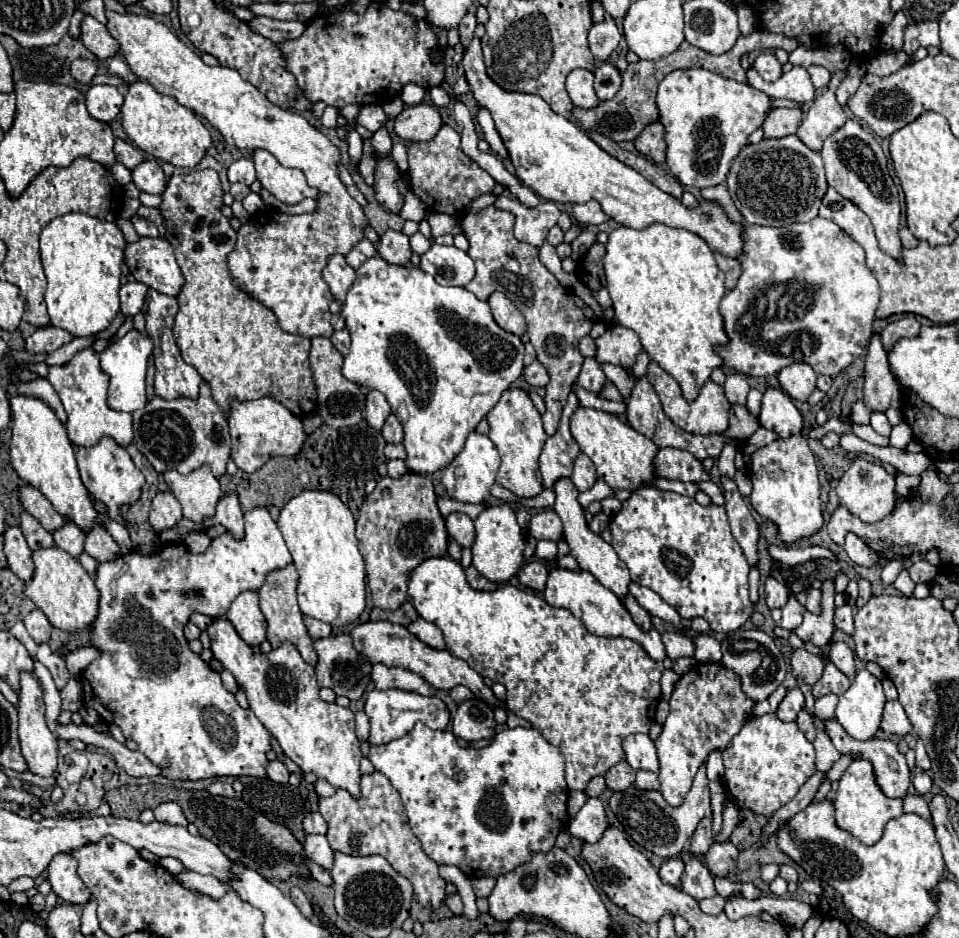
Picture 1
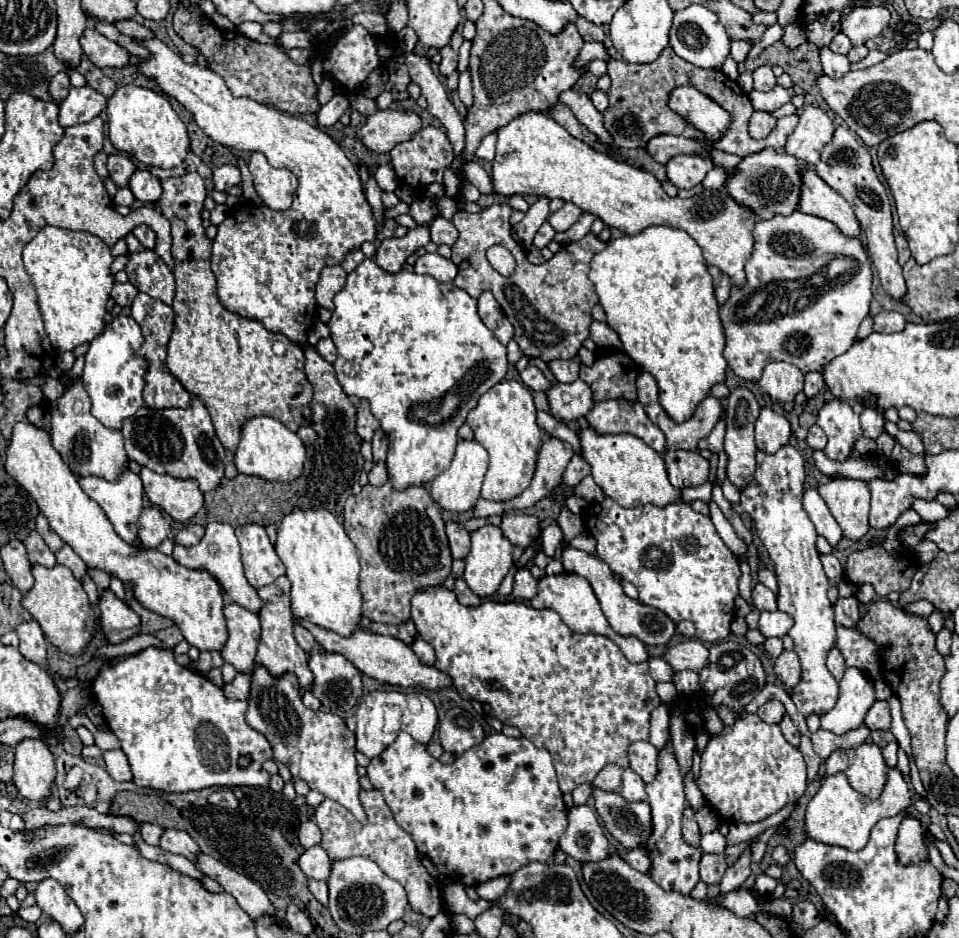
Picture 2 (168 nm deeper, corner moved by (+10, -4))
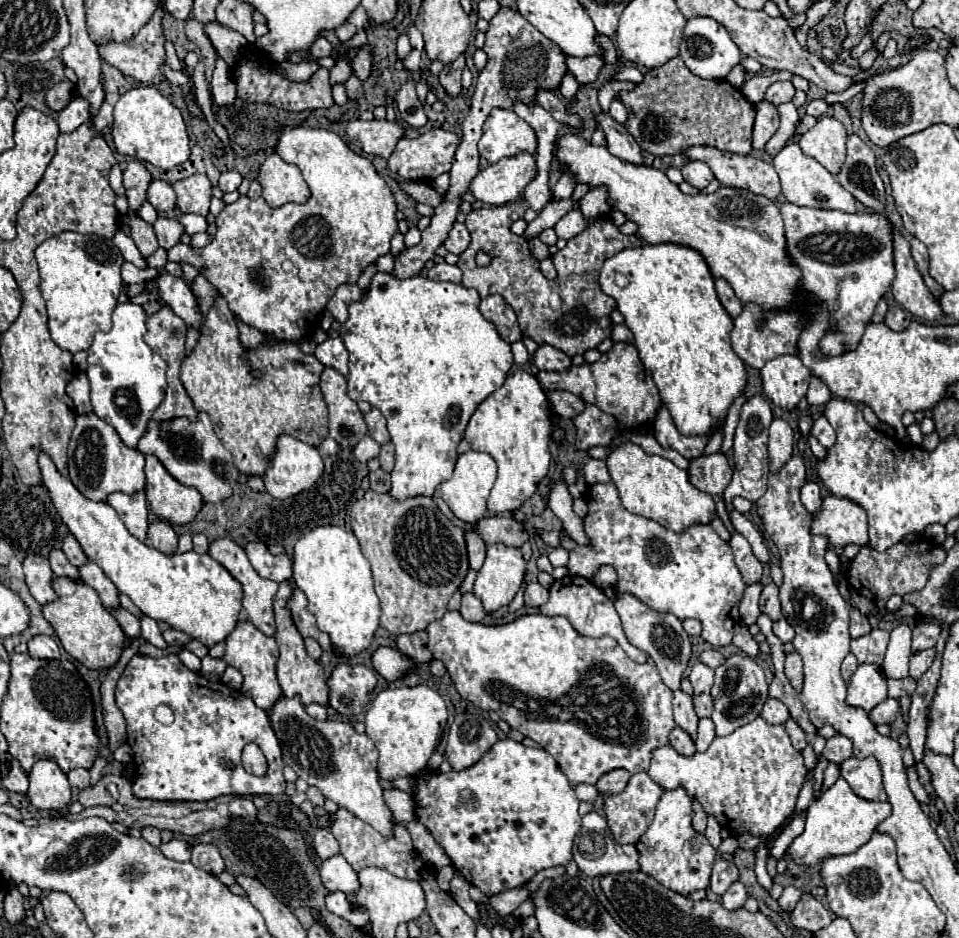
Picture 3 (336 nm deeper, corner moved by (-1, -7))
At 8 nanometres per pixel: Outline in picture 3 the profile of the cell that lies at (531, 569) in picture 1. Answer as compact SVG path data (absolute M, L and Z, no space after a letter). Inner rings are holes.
M530 582L524 590L524 600L526 600L526 606L538 608L548 600L548 590L540 582Z

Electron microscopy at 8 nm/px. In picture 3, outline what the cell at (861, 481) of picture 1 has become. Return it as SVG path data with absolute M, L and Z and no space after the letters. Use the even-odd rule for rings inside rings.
M830 494L822 502L822 512L814 516L812 532L828 536L830 546L848 546L848 544L866 546L868 544L866 512L860 504Z

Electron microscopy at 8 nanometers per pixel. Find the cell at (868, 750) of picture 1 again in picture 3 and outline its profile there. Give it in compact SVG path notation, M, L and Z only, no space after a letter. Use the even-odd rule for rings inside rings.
M850 756L840 764L840 776L850 784L850 788L866 800L886 800L882 784L882 768L874 756L856 758Z

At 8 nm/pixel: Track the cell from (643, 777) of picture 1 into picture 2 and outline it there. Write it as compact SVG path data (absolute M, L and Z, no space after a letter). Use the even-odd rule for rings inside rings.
M625 769L623 771L623 785L621 785L619 795L625 797L627 801L633 801L633 803L647 799L645 783L643 783L643 779L633 769Z

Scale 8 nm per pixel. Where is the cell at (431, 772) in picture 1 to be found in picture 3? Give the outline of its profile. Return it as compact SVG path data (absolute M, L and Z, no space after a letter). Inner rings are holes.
M510 738L498 740L486 754L466 770L448 774L430 768L416 776L414 812L434 840L444 848L454 868L486 896L526 884L536 872L550 866L566 866L572 858L572 842L580 830L578 798L558 768L556 760L542 748L526 748Z

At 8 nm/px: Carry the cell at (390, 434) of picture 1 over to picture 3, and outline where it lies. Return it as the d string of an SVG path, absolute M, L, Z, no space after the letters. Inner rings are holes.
M386 442L382 446L382 452L380 452L378 460L380 460L380 468L382 470L392 472L392 468L394 468L394 444L392 442Z

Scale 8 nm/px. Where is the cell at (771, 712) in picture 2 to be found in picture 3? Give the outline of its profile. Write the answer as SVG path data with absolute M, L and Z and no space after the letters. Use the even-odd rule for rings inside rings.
M768 698L766 700L766 706L762 708L762 714L760 714L768 724L784 724L788 718L790 718L790 712L788 708L780 702L780 700L774 700L774 698Z

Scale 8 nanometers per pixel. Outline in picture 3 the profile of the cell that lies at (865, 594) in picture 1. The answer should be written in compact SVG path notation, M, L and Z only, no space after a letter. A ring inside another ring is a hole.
M850 608L850 636L852 638L858 638L858 636L864 636L872 630L868 618L858 610L858 608Z

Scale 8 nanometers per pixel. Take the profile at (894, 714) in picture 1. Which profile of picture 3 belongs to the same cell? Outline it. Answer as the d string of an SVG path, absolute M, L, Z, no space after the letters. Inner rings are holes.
M886 698L884 702L880 702L876 708L870 710L870 720L874 724L892 724L896 720L900 712L900 706L898 706L898 700L894 698Z

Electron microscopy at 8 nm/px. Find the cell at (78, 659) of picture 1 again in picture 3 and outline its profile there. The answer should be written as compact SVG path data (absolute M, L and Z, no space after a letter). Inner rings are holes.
M182 648L182 650L178 652L178 658L180 658L180 660L182 660L182 664L184 664L186 668L190 668L192 672L200 672L200 658L198 658L198 656L194 656L190 650Z

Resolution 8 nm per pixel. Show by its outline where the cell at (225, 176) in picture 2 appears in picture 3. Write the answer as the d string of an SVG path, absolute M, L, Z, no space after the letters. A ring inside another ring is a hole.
M224 172L222 176L220 176L220 182L218 182L218 188L222 190L222 192L234 192L234 190L238 190L238 186L242 184L242 174L240 172Z

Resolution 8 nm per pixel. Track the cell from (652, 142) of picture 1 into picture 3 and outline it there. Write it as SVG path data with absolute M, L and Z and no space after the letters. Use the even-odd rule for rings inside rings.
M690 146L682 152L688 160L702 160L710 166L710 170L714 172L716 180L722 182L722 186L732 186L732 188L746 188L754 194L766 196L770 200L776 200L780 196L780 178L774 170L772 164L756 160L752 156L740 156L740 154L732 154L732 152L724 152L712 146Z

